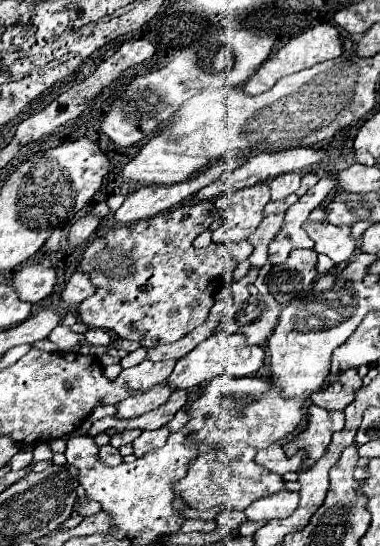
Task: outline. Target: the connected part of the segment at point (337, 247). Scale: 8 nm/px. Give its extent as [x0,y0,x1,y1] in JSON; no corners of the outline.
[303,221,357,263]

